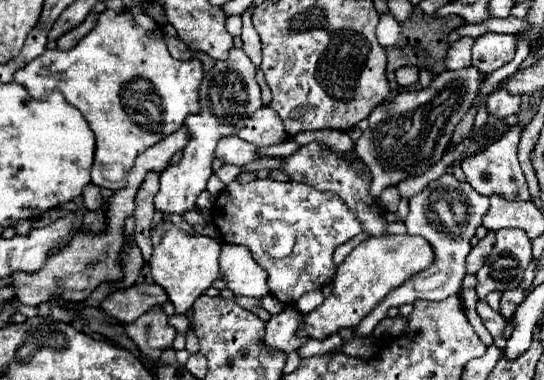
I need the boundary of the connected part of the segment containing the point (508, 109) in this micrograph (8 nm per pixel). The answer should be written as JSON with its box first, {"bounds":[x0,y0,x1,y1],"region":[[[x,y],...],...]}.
{"bounds":[486,88,520,120],"region":[[[502,88],[492,92],[486,98],[488,114],[498,118],[498,120],[502,120],[502,118],[506,118],[510,114],[516,114],[518,108],[520,108],[520,96],[510,96],[508,92],[502,92]]]}

